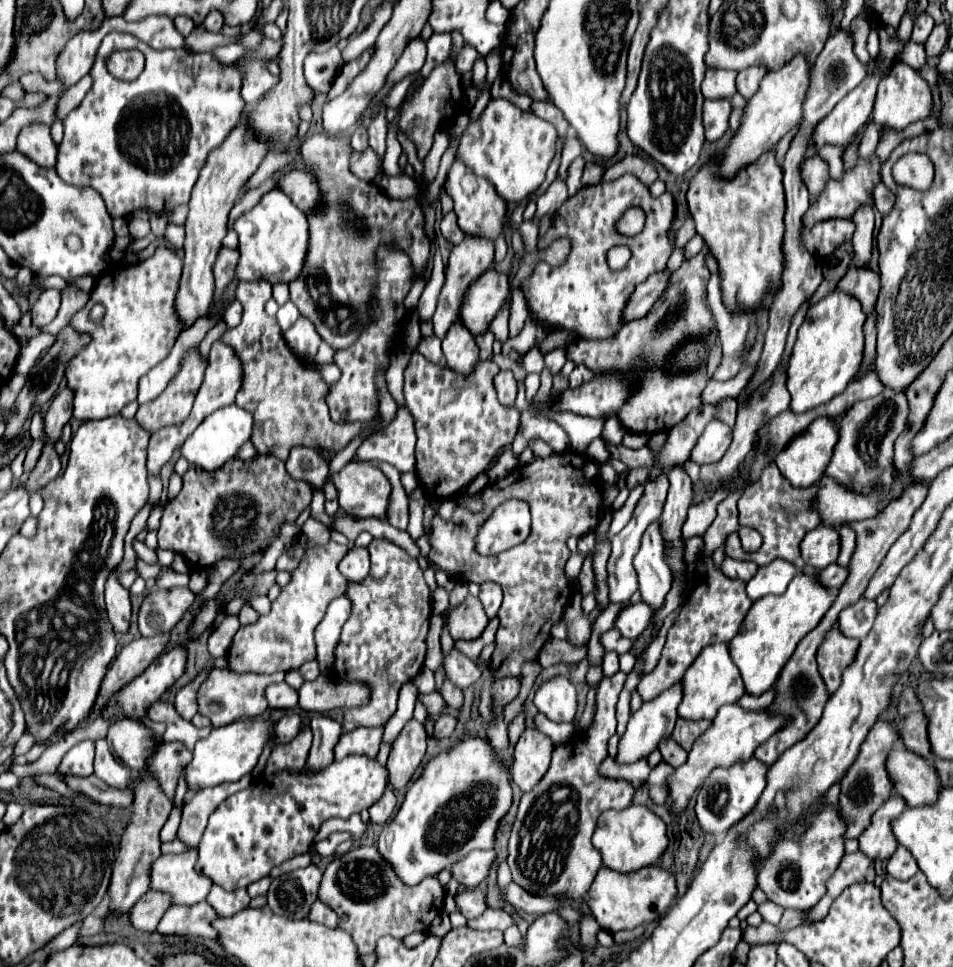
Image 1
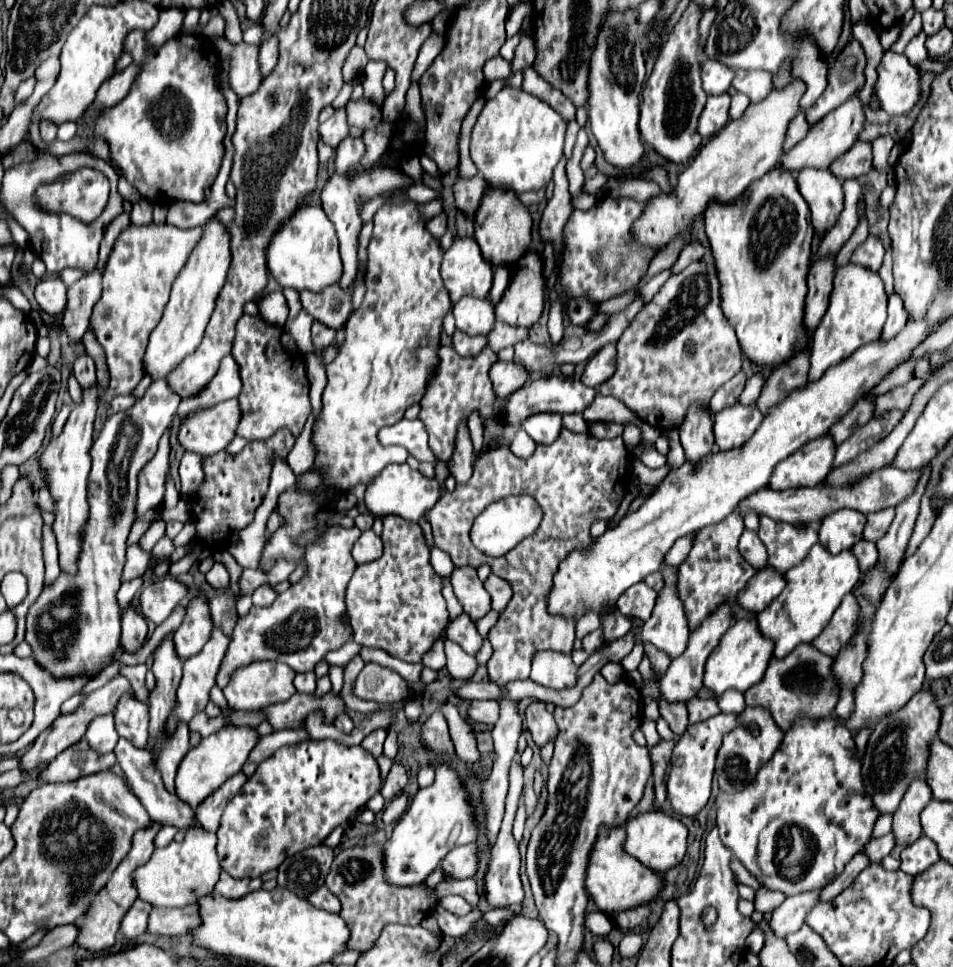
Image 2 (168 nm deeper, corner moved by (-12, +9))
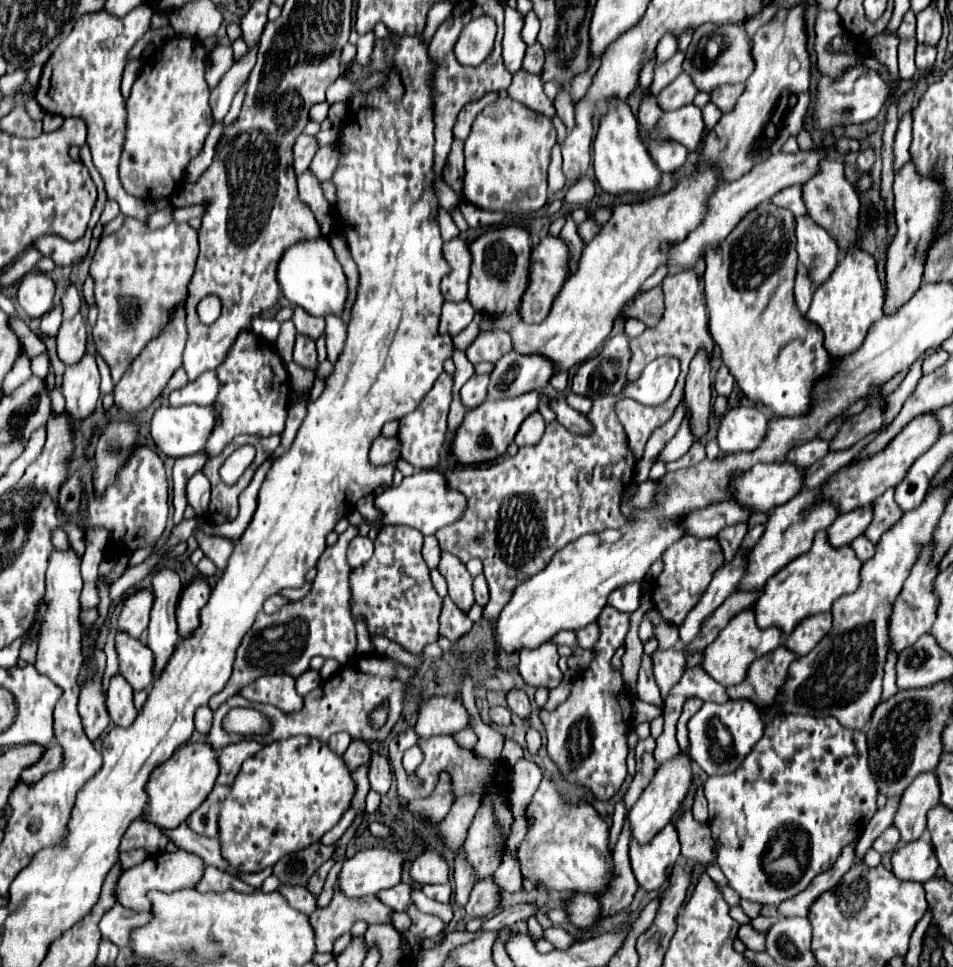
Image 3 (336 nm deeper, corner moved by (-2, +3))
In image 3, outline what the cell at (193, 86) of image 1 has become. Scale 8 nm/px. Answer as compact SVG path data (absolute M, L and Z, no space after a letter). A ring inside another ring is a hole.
M173 37L159 51L151 65L145 65L141 75L135 79L131 87L131 95L127 99L127 135L121 153L119 177L127 193L137 199L147 197L169 197L181 179L185 177L185 169L193 157L201 153L203 141L213 125L213 115L209 107L209 85L205 81L207 67L207 49L189 37Z

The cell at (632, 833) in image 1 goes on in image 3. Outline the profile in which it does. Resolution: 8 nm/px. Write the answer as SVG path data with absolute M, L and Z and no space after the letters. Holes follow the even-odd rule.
M673 823L663 827L651 843L639 845L633 841L629 849L635 879L645 891L655 891L663 887L681 853L681 845Z

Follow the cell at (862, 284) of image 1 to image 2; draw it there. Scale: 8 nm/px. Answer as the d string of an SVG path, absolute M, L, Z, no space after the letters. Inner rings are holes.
M867 237L863 245L859 245L851 257L851 263L859 267L867 267L869 271L879 271L883 265L883 245L875 237Z

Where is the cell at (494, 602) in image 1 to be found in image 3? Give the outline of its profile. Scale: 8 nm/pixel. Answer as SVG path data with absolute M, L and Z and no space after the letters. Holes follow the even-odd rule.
M477 575L473 581L473 593L475 593L475 603L479 603L481 607L487 605L489 601L489 589L487 589L487 581L483 575Z

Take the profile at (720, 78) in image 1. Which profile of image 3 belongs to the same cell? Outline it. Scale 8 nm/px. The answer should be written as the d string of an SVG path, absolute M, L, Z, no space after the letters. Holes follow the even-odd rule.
M681 73L671 85L667 85L655 99L663 111L673 111L683 105L689 105L693 97L697 95L697 89L687 73Z

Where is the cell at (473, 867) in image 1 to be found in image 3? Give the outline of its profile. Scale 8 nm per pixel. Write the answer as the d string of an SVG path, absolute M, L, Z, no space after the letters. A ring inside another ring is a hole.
M427 851L411 861L409 875L415 883L421 883L421 885L447 883L449 881L449 867L447 867L447 861L439 853Z

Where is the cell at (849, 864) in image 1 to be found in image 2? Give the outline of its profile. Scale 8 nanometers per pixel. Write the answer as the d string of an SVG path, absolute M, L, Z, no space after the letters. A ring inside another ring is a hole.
M887 833L885 837L879 837L879 839L871 839L863 853L865 857L869 859L869 863L881 863L883 857L887 857L891 853L891 849L895 847L895 839L893 839L893 833Z

